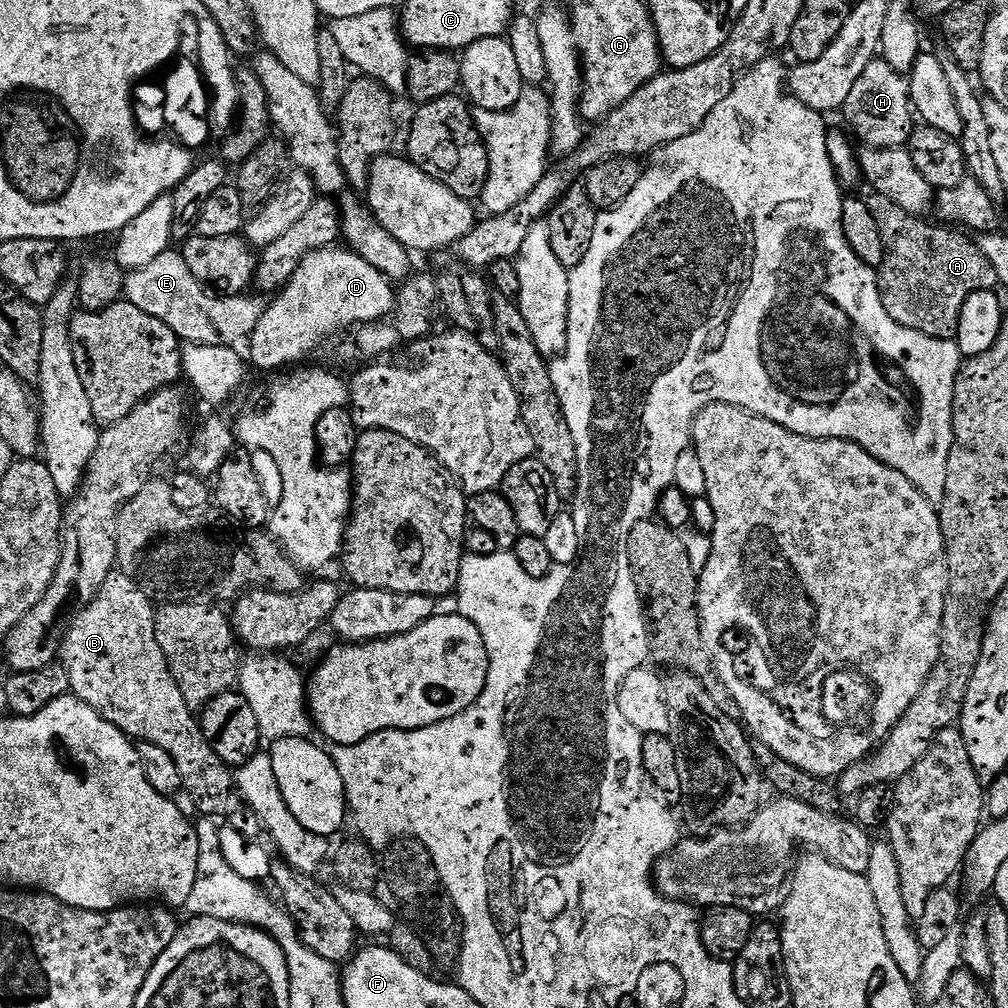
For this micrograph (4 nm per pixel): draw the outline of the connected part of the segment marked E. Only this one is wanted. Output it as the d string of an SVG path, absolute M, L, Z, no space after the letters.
M169 250L160 256L153 256L142 268L133 268L124 277L123 299L129 304L146 310L146 314L156 316L158 322L166 322L174 334L184 338L190 334L190 340L202 346L233 347L239 340L247 341L256 324L262 318L265 301L247 300L247 295L208 296L209 289L186 266L179 251Z

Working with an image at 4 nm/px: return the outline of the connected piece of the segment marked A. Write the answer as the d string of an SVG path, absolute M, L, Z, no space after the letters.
M872 192L867 201L886 246L884 261L878 269L878 283L890 318L930 338L953 339L966 298L975 292L991 292L1000 283L990 258L982 254L971 235L952 226L927 224L927 219L912 216L902 206L890 202L886 194Z

